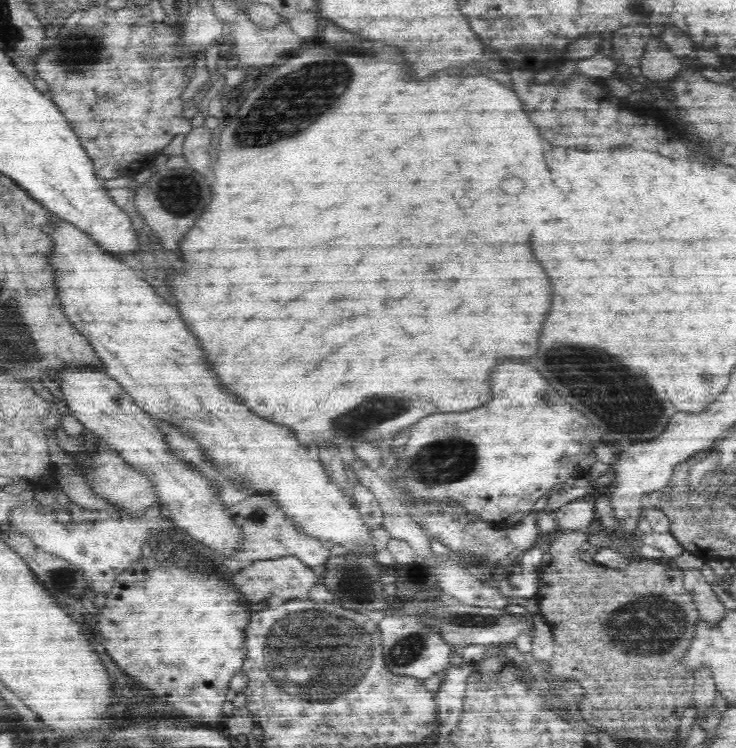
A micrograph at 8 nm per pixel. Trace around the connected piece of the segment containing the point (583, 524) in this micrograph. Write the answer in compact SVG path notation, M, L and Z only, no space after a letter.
M576 499L552 512L556 527L565 530L581 530L586 528L594 514L594 502Z

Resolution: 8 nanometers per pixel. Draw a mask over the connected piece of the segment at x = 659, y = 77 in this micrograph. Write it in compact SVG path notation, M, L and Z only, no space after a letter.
M650 48L643 54L638 65L642 72L641 76L646 76L648 80L654 82L672 80L682 70L680 59L666 48Z

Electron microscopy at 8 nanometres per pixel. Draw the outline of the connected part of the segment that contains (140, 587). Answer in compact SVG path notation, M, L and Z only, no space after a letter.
M152 558L145 559L144 563L134 563L127 575L119 576L107 594L101 614L97 615L100 618L98 628L114 664L128 678L132 678L132 682L150 690L150 694L158 698L156 702L172 706L172 710L182 714L186 722L218 722L224 715L221 707L230 690L230 676L240 671L245 658L243 631L253 608L238 604L241 600L234 602L238 593L226 588L222 577L202 576L196 574L196 570L188 570L194 568L181 568L168 563L162 567Z

